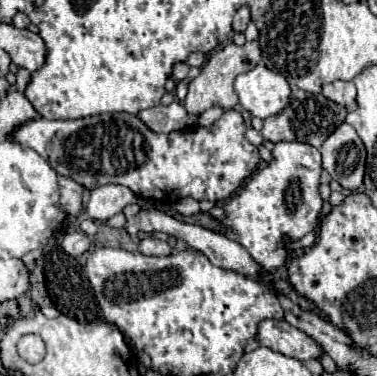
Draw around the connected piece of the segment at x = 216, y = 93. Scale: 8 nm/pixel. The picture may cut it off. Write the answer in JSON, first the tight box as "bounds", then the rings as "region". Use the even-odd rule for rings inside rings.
{"bounds":[184,41,260,115],"region":[[[246,41],[242,47],[238,47],[234,43],[226,43],[224,47],[216,49],[210,55],[206,67],[202,67],[200,75],[188,83],[188,95],[184,99],[184,107],[194,115],[200,115],[202,111],[210,109],[212,105],[218,105],[222,109],[232,109],[238,103],[238,95],[234,93],[234,79],[240,73],[254,69],[258,61],[260,61],[258,41]]]}

